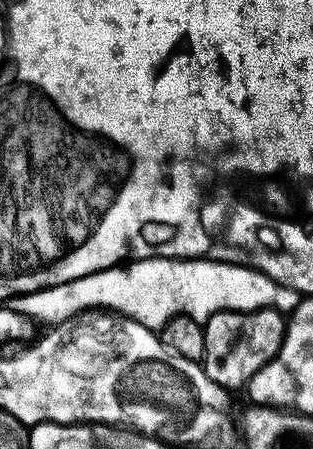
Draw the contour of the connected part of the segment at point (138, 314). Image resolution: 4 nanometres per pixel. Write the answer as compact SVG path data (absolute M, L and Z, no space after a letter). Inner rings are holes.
M147 257L84 275L80 279L72 279L68 283L54 285L54 313L68 320L86 310L110 310L132 318L153 331L161 330L173 317L185 316L199 323L205 323L212 315L221 312L251 313L252 310L274 309L281 313L291 312L297 302L297 294L276 283L270 277L256 269L230 262L212 261L209 258L168 258Z

